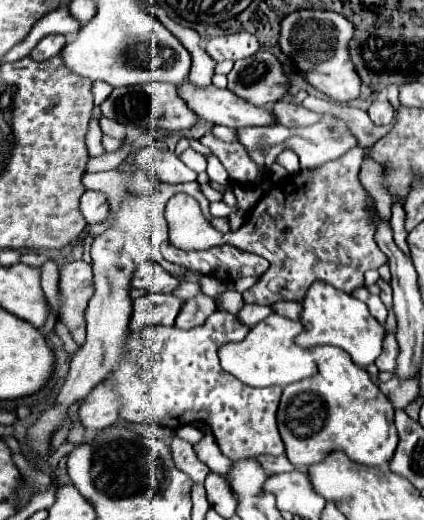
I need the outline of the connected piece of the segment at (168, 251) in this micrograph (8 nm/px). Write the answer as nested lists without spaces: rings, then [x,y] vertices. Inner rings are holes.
[[[170,242],[162,246],[162,256],[168,262],[198,270],[206,276],[214,276],[220,282],[236,282],[244,276],[262,276],[268,270],[268,260],[230,244],[220,244],[202,252],[182,252]]]

